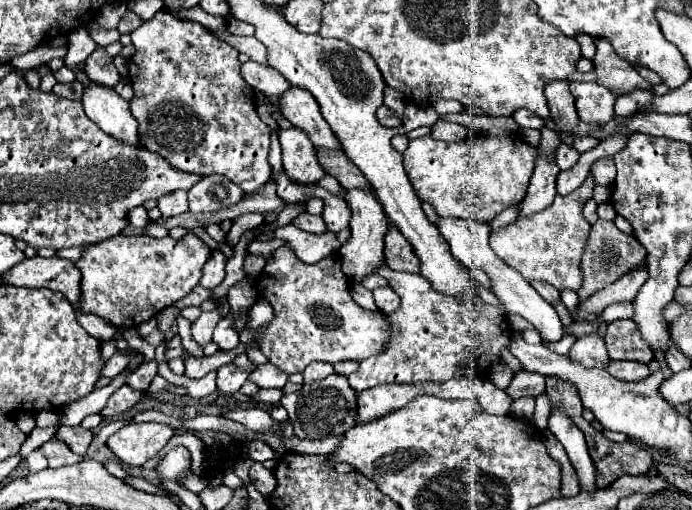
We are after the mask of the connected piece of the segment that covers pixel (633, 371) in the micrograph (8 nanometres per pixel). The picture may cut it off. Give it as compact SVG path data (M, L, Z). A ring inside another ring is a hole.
M611 360L607 370L611 372L611 376L617 376L621 380L643 380L645 376L649 376L647 364L641 362L627 362L627 360Z

